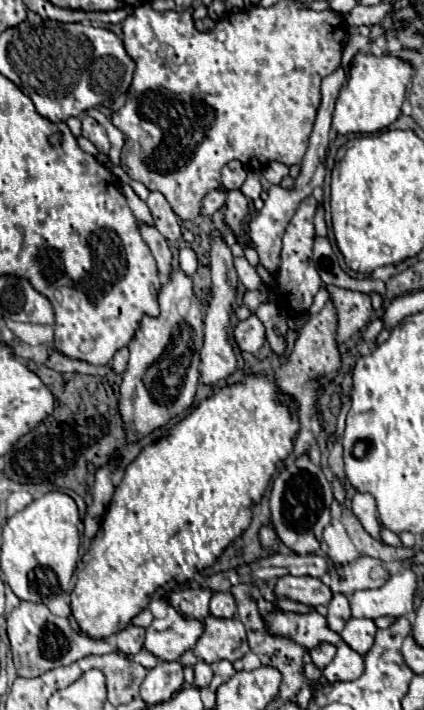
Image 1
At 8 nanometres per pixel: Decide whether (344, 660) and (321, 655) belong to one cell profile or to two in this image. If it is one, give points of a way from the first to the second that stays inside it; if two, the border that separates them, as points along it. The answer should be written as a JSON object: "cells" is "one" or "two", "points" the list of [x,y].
{"cells":"two","points":[[322,671],[324,671],[324,668],[328,666],[328,664],[332,662],[332,660],[334,659],[334,656],[337,652],[337,647]]}

